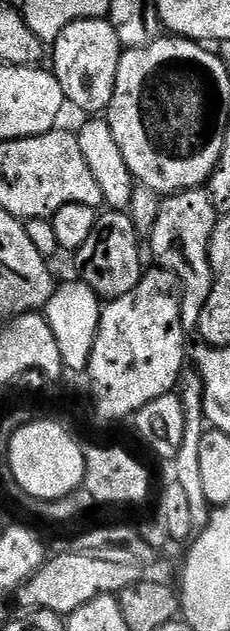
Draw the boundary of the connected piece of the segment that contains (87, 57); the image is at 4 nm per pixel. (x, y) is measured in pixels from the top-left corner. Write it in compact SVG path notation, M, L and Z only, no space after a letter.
M81 18L68 24L68 28L64 28L64 32L60 32L52 44L52 72L66 93L67 103L83 110L86 116L98 116L109 111L112 96L116 92L116 72L120 68L123 53L124 48L106 18Z

